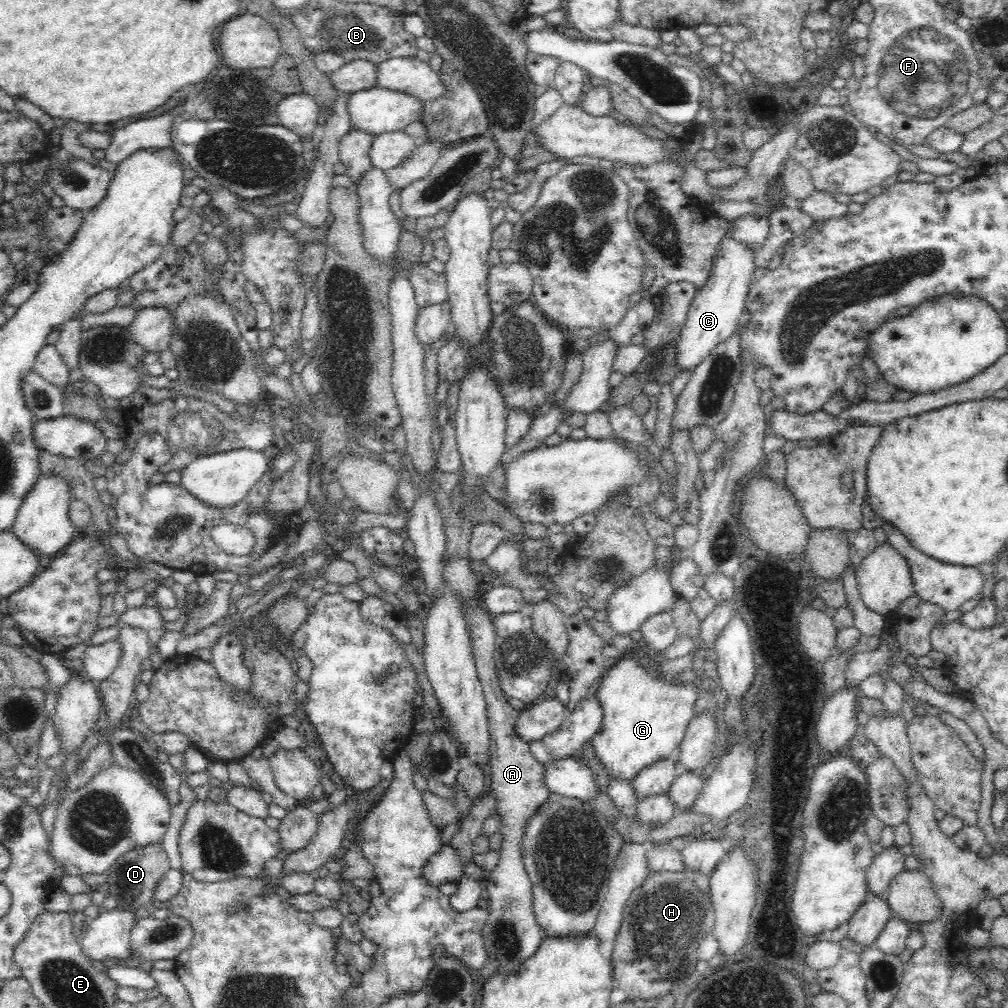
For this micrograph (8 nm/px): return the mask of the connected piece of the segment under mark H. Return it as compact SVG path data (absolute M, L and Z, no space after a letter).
M649 870L646 880L632 890L630 898L624 906L624 913L614 940L611 961L614 967L613 986L624 990L628 1001L635 999L648 1000L656 996L675 993L676 986L680 986L688 974L696 968L698 962L695 951L700 941L708 933L713 932L715 918L710 892L701 891L694 879L685 870Z

